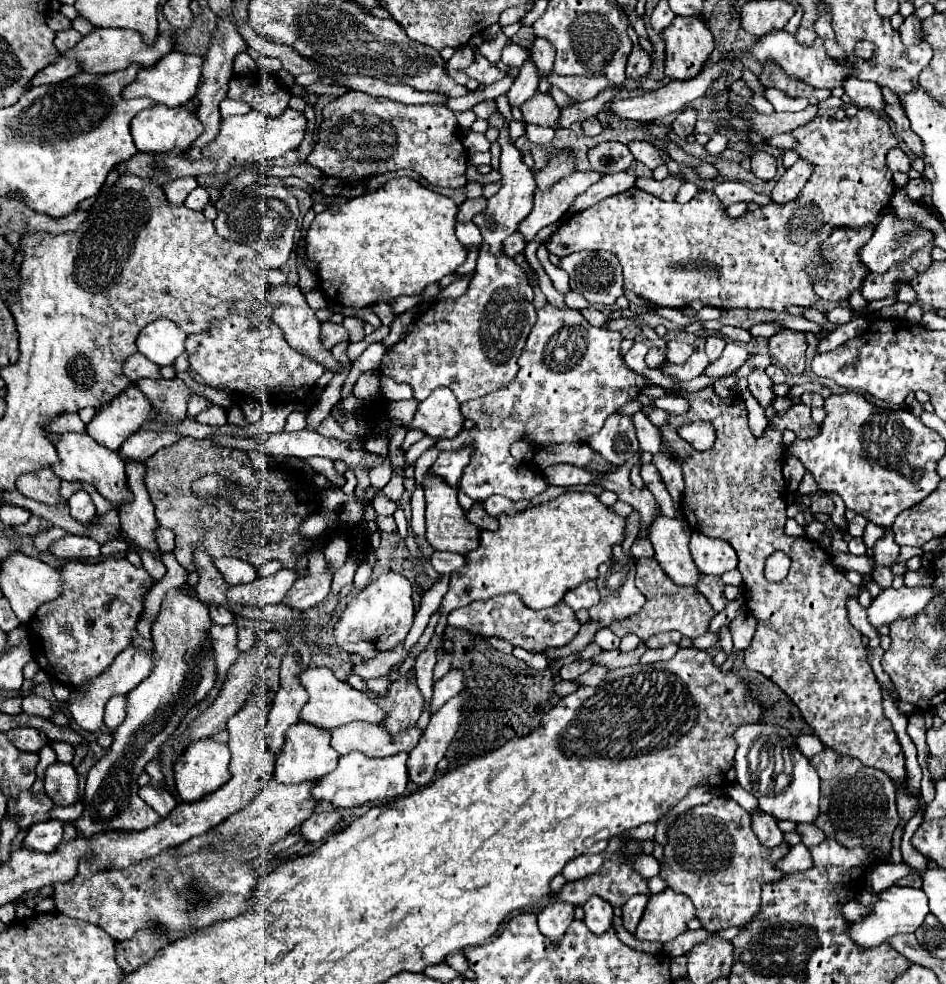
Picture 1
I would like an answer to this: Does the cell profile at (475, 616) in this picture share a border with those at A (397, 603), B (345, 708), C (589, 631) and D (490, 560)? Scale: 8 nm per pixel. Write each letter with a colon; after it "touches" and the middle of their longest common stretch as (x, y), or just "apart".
A: apart
B: apart
C: touches (565, 644)
D: touches (501, 594)

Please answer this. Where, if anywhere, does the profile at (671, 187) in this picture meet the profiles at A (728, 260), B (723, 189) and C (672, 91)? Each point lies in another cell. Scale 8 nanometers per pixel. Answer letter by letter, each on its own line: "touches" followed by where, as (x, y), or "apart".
A: touches (653, 194)
B: apart
C: apart

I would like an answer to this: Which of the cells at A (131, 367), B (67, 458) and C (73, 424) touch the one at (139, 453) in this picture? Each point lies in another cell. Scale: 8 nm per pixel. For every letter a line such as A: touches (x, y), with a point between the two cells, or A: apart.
A: apart
B: touches (121, 456)
C: apart

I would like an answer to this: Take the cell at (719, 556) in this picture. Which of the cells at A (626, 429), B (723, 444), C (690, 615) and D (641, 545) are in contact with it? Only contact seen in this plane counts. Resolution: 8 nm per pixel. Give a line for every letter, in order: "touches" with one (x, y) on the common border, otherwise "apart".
A: apart
B: touches (724, 540)
C: apart
D: apart

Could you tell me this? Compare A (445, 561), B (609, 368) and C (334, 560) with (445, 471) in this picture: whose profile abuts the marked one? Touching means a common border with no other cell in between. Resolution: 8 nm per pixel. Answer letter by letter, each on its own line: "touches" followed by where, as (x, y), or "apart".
A: apart
B: touches (469, 458)
C: apart

